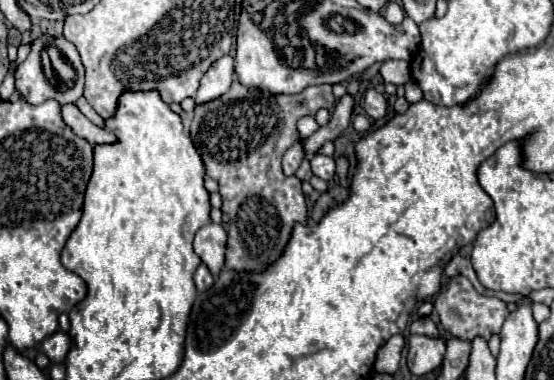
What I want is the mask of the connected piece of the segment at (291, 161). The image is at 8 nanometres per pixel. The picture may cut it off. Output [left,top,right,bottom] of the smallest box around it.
[282,141,304,175]

